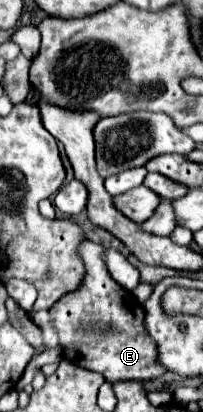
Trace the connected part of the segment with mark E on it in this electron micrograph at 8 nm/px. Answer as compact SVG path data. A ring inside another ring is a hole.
M90 240L78 246L78 256L84 262L86 274L78 286L78 290L64 294L52 308L50 314L54 318L54 326L60 336L60 350L62 356L78 362L78 366L100 372L106 382L114 384L120 380L154 380L162 376L166 370L158 366L156 360L156 346L146 338L144 328L144 308L132 292L126 292L122 286L110 278L106 264L102 262L102 246ZM84 318L96 318L104 324L110 324L110 334L102 342L94 342L94 338L86 338L86 334L78 334L78 328L84 324Z

